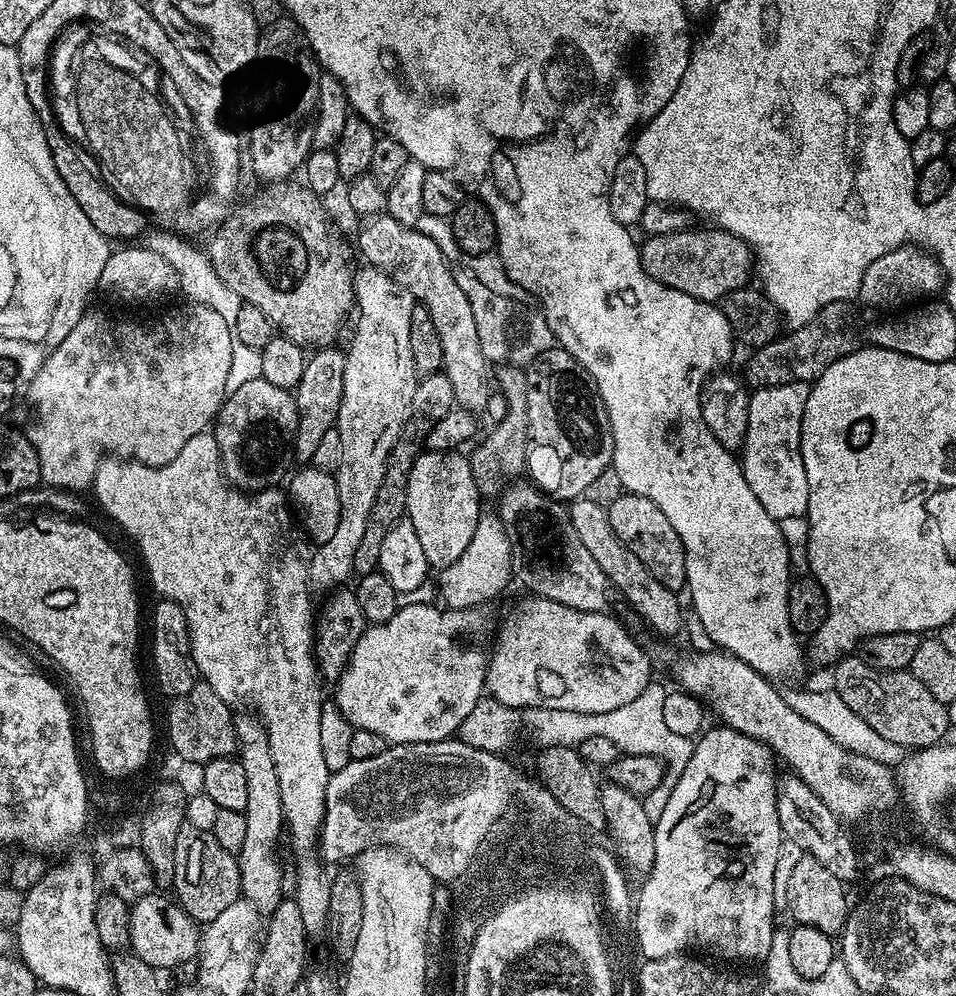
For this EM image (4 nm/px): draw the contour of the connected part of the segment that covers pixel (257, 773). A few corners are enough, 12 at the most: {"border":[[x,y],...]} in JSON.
{"border":[[234,720],[246,774],[240,890],[261,914],[280,905],[285,831],[268,729]]}

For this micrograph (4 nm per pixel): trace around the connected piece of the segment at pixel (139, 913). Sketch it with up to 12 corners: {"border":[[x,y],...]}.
{"border":[[171,895],[130,904],[131,955],[157,970],[200,950],[201,925]]}

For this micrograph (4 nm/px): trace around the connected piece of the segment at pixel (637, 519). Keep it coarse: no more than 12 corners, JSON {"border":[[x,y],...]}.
{"border":[[633,492],[607,505],[612,534],[662,582],[685,591],[670,518]]}

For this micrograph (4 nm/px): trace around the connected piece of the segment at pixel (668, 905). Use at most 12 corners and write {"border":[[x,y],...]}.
{"border":[[693,743],[634,900],[644,960],[770,954],[777,761]]}

